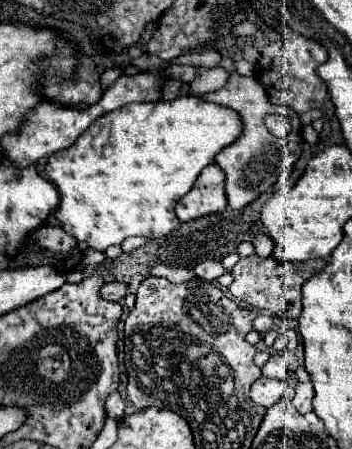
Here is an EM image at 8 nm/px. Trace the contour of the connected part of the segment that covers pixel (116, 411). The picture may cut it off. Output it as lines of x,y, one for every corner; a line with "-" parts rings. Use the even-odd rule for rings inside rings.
118,391
116,393
110,393
108,399
106,399
106,413
108,413
108,417
120,419
124,415
124,409
126,409
126,403
120,397
120,393

